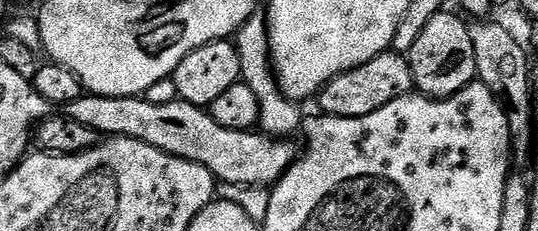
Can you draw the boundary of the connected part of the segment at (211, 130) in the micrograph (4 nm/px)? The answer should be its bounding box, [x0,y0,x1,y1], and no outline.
[67,93,299,188]

